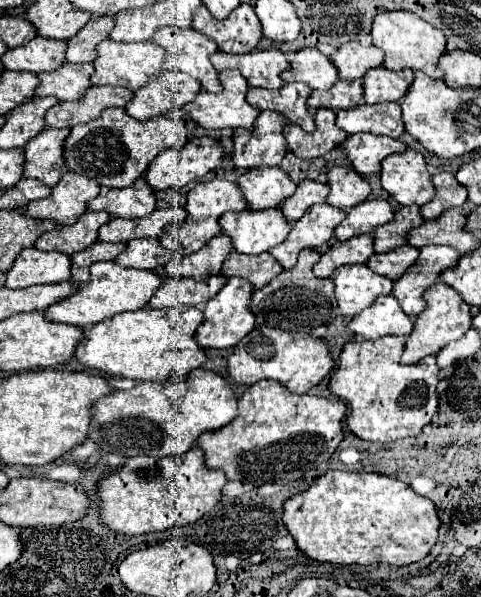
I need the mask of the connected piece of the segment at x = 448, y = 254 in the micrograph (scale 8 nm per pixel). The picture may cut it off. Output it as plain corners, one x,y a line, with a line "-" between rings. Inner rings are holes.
429,245
423,247
419,259
399,277
393,281
393,297
399,301
401,309
407,315
421,313
425,307
421,295
429,289
445,267
451,267
461,257
459,251
445,247
445,245

